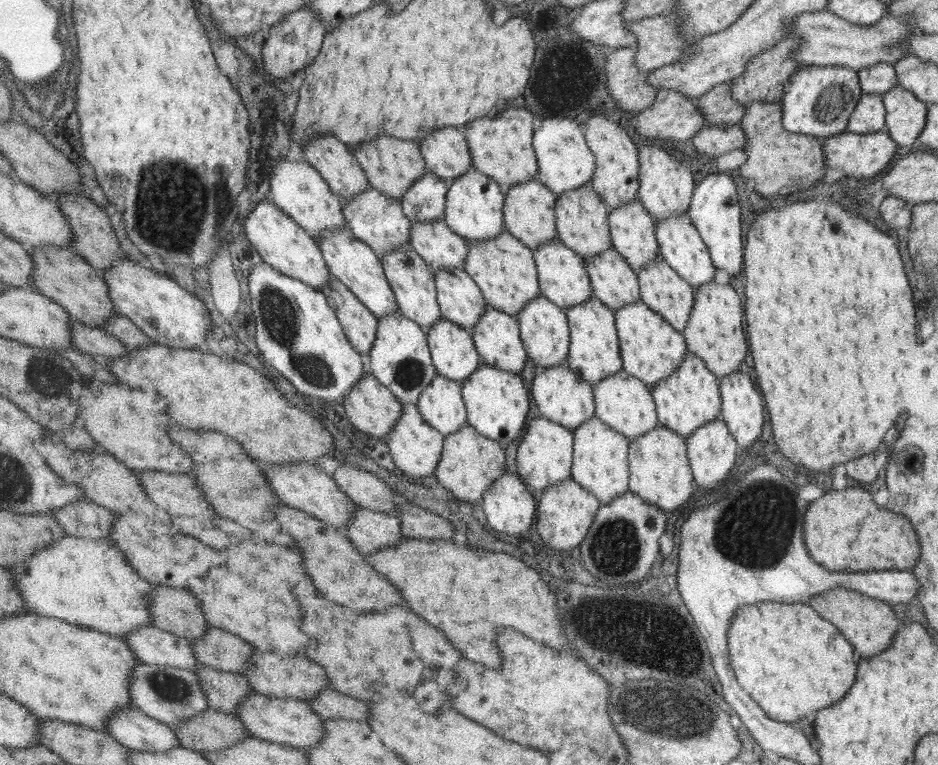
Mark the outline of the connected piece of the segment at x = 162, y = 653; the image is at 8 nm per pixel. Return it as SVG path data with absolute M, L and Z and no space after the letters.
M153 625L143 626L139 630L125 634L124 640L144 664L191 671L197 670L200 665L189 639Z

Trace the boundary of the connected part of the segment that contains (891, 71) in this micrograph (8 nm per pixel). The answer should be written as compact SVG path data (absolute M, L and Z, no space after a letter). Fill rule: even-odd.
M879 62L870 68L863 68L858 72L858 84L863 94L884 94L895 88L898 83L897 74L892 64Z

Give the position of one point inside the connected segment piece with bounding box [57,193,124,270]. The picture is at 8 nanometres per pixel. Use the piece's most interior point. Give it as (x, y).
(95, 239)

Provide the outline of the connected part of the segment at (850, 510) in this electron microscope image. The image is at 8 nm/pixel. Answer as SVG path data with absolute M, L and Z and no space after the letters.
M861 487L831 490L812 502L804 518L804 542L812 560L828 570L908 570L920 558L920 544L912 524L874 504L872 493Z

